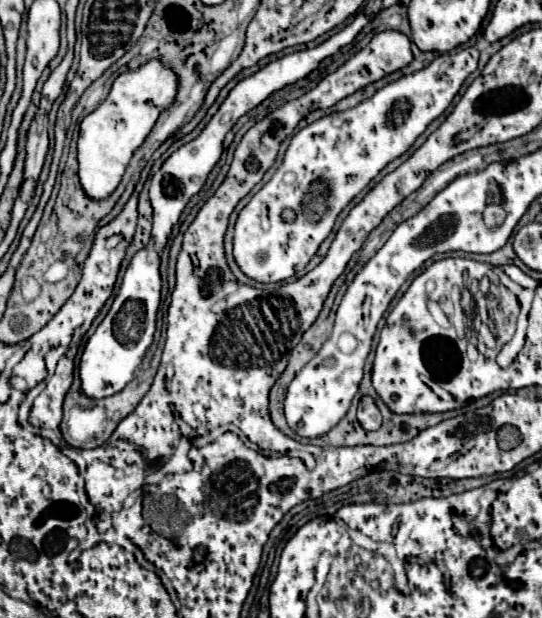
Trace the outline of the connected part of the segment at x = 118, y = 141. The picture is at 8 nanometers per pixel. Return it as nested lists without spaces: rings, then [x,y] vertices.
[[[150,59],[138,69],[116,77],[106,101],[82,121],[78,137],[78,177],[86,197],[102,201],[116,191],[134,151],[149,135],[156,115],[174,103],[176,91],[178,79],[172,67],[160,59]]]

